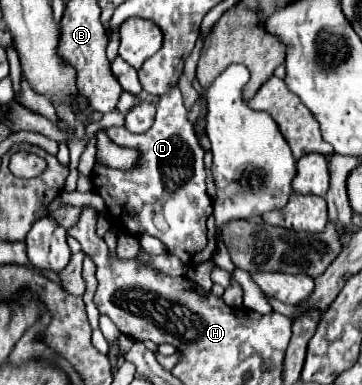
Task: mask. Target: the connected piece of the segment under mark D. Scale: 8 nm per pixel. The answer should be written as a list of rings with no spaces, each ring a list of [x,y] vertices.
[[[176,88],[160,98],[156,120],[148,132],[132,134],[126,128],[108,128],[106,132],[112,142],[140,154],[130,170],[94,166],[96,192],[104,198],[108,214],[134,236],[148,232],[158,238],[186,266],[206,262],[216,250],[212,200],[204,182],[204,150],[186,118],[180,90]]]

